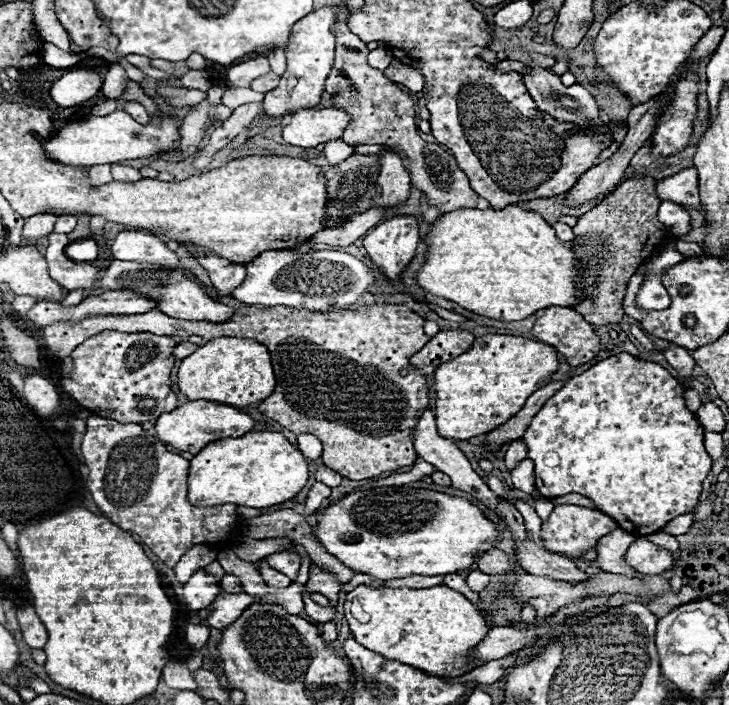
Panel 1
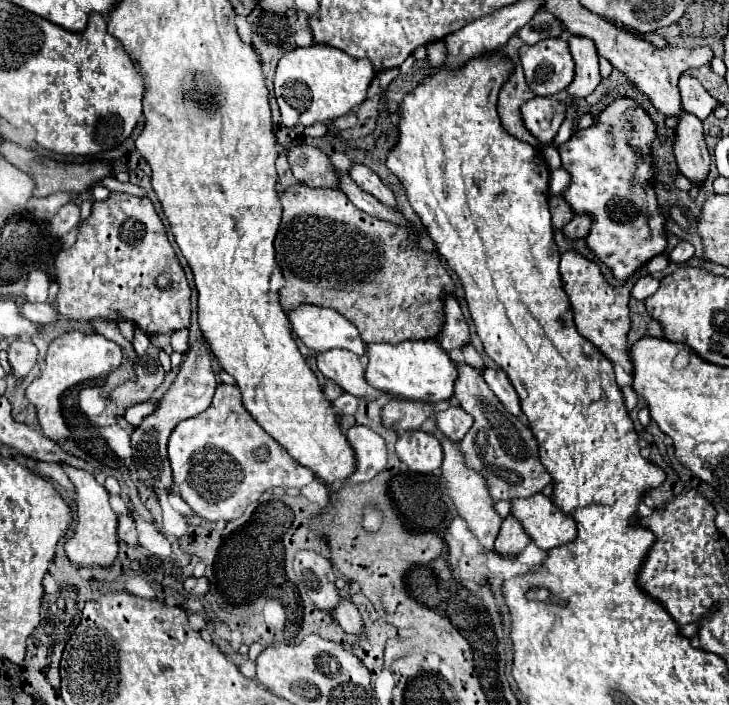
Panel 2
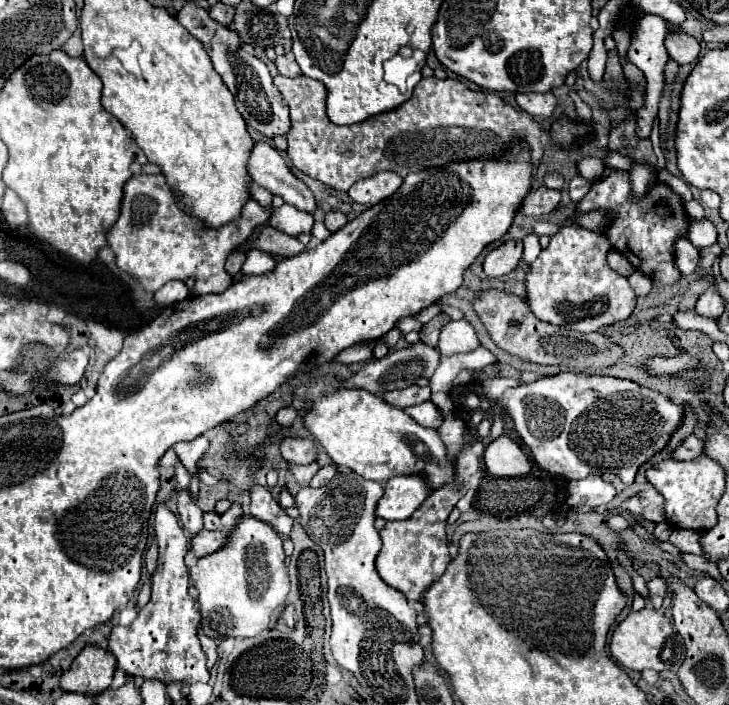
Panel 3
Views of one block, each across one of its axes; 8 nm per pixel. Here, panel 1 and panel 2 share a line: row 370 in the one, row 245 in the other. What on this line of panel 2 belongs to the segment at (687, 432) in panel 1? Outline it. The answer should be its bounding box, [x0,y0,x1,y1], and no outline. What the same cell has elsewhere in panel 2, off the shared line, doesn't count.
[558,98,668,280]

